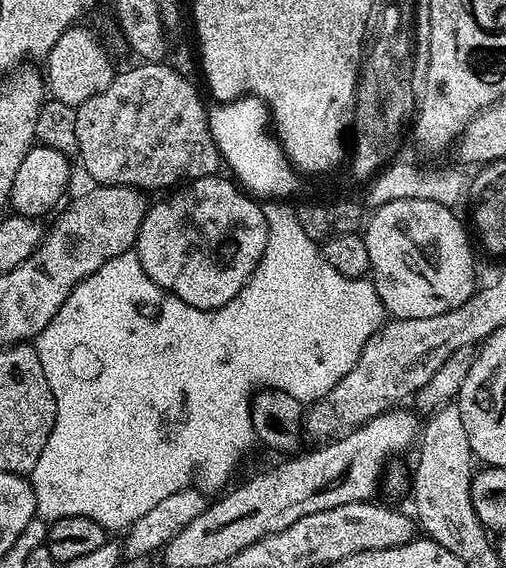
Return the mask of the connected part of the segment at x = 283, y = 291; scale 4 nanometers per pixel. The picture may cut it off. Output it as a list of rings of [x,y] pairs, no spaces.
[[[268,200],[263,203],[264,215],[266,216],[266,224],[268,225],[268,239],[266,240],[266,248],[260,257],[260,263],[256,265],[256,271],[248,282],[238,292],[238,296],[234,296],[234,300],[227,302],[225,306],[219,306],[216,310],[199,310],[190,304],[186,304],[177,296],[170,294],[167,290],[162,289],[154,280],[150,280],[150,276],[142,268],[140,258],[135,252],[119,254],[114,256],[106,264],[102,264],[102,268],[98,268],[86,280],[82,280],[74,288],[74,292],[70,292],[70,296],[66,300],[66,304],[62,304],[62,308],[54,316],[54,320],[45,328],[43,335],[35,339],[34,345],[38,356],[42,360],[42,372],[46,372],[46,380],[50,380],[50,388],[54,392],[54,400],[56,401],[56,419],[54,420],[54,428],[50,440],[46,440],[46,448],[44,449],[44,457],[42,459],[42,471],[44,470],[44,494],[42,490],[42,514],[45,519],[55,520],[57,518],[65,518],[66,516],[86,516],[93,518],[98,524],[102,524],[104,529],[109,532],[115,530],[123,531],[125,528],[137,522],[142,516],[146,516],[146,512],[150,512],[150,508],[154,508],[154,504],[158,504],[161,500],[166,500],[166,496],[174,496],[174,492],[179,490],[187,490],[193,485],[192,477],[197,474],[200,477],[199,485],[201,487],[209,486],[210,489],[219,491],[224,481],[231,476],[236,470],[236,465],[240,462],[240,457],[251,448],[254,443],[254,435],[252,433],[252,412],[250,409],[250,399],[253,393],[261,388],[271,388],[273,390],[281,390],[290,396],[294,396],[298,400],[315,400],[324,397],[325,394],[338,384],[338,380],[342,380],[342,376],[346,376],[346,372],[350,372],[350,368],[354,368],[354,364],[358,360],[358,356],[362,352],[362,348],[370,340],[370,336],[374,336],[374,332],[379,330],[386,321],[386,311],[382,300],[378,296],[376,286],[367,277],[347,278],[342,276],[342,272],[338,272],[338,268],[330,268],[330,264],[323,256],[321,247],[317,245],[313,238],[306,236],[306,232],[300,223],[300,215],[297,207],[294,205],[287,206],[289,203],[284,200]]]

